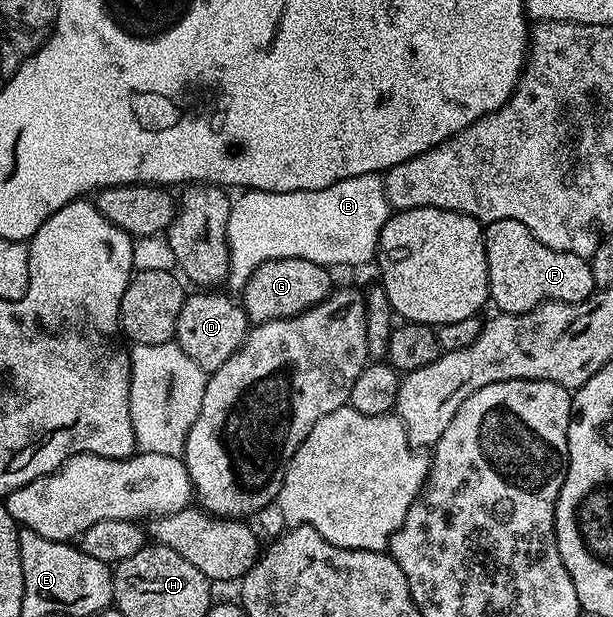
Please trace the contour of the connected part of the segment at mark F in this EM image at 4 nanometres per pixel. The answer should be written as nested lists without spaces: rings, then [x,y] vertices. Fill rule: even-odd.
[[[496,220],[489,223],[484,230],[486,236],[486,259],[488,260],[488,280],[490,281],[491,303],[498,305],[503,314],[523,314],[534,310],[543,302],[582,302],[594,293],[594,277],[589,261],[572,252],[560,252],[556,248],[548,248],[548,244],[540,244],[520,220]]]

